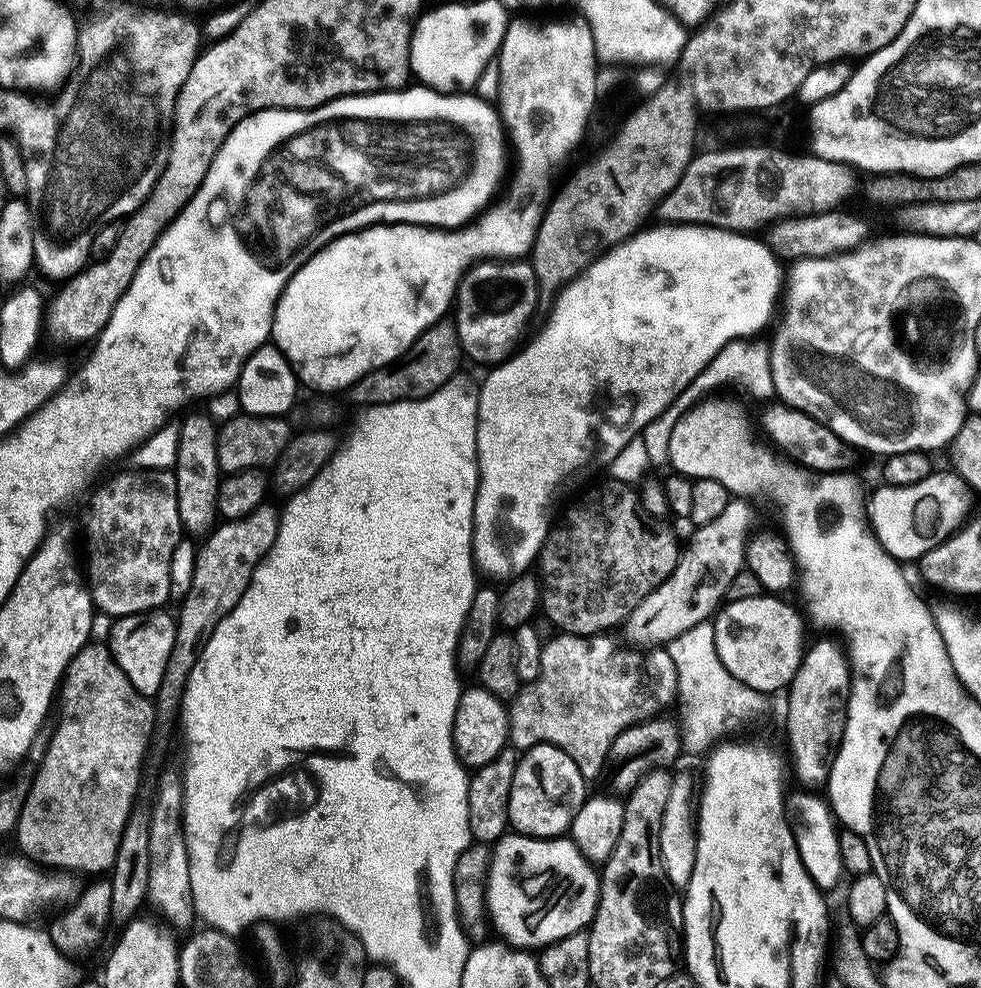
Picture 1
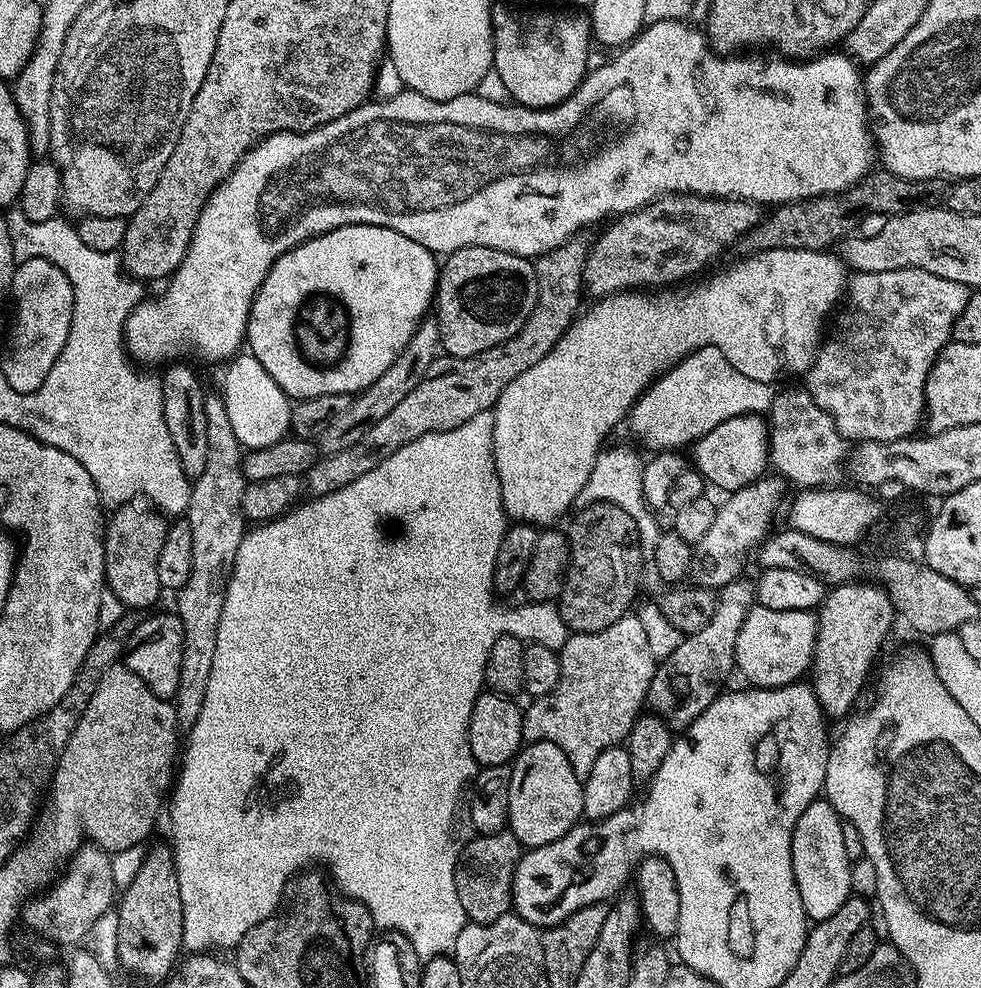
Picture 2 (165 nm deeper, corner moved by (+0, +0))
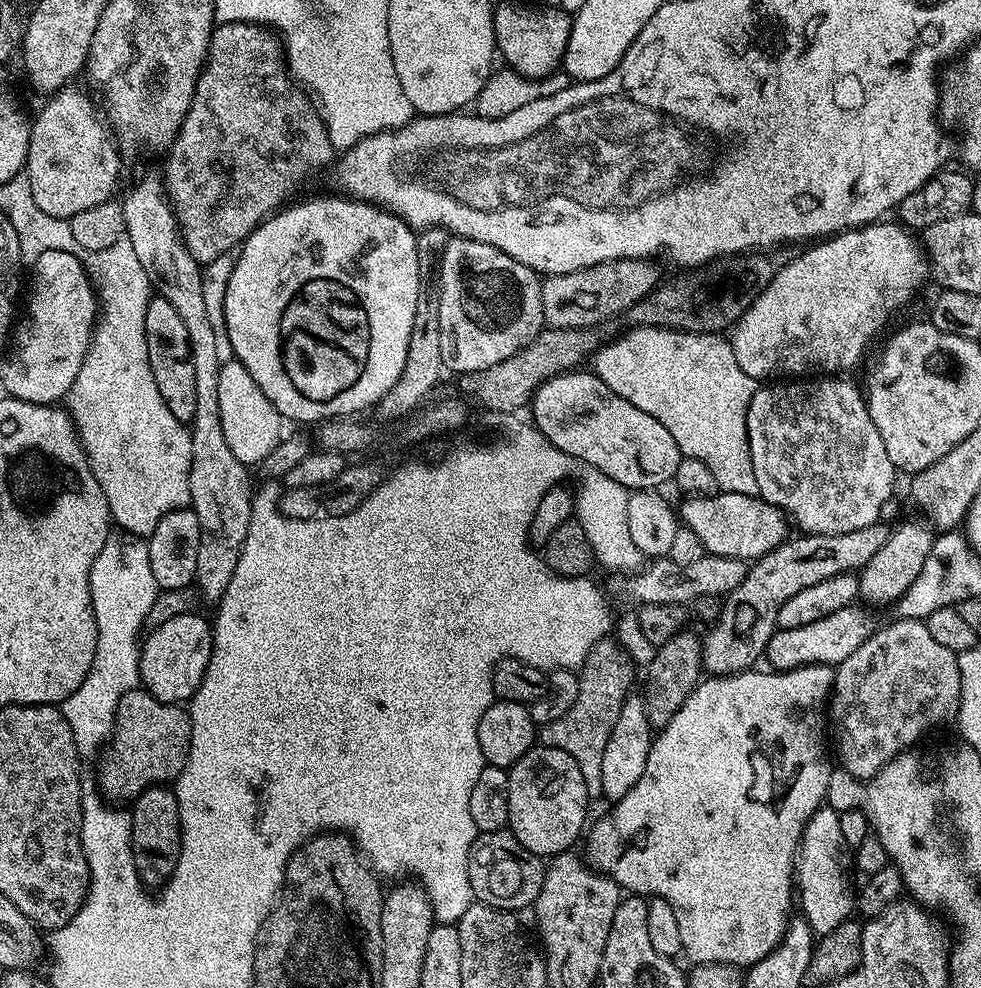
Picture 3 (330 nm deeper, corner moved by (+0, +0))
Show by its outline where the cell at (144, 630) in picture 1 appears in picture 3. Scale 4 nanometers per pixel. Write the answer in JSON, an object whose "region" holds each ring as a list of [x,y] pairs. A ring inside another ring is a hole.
{"region":[[[191,612],[170,618],[143,637],[140,649],[140,684],[144,691],[167,704],[191,701],[206,674],[212,653],[212,624]]]}

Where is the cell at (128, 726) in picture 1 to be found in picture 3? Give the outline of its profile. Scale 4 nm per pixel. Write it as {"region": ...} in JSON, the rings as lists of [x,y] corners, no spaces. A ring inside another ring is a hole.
{"region":[[[137,686],[118,702],[111,741],[99,757],[99,791],[109,801],[131,802],[148,788],[179,781],[191,745],[191,715],[181,705],[162,702]]]}

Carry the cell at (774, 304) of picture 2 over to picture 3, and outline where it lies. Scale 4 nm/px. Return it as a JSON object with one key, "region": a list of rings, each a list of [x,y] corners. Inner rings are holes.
{"region":[[[873,222],[865,224],[863,228],[850,228],[847,232],[841,232],[831,238],[825,239],[823,242],[816,242],[811,245],[809,252],[793,255],[788,261],[785,268],[781,268],[771,282],[766,286],[766,290],[762,290],[762,294],[758,294],[758,298],[750,307],[742,314],[742,318],[731,329],[730,343],[734,350],[734,358],[738,358],[738,366],[742,366],[742,370],[746,370],[746,374],[750,374],[750,378],[757,382],[763,381],[765,378],[780,378],[787,374],[792,378],[804,378],[809,374],[844,374],[847,368],[852,368],[860,360],[860,355],[868,348],[868,343],[875,338],[880,332],[880,327],[899,310],[903,304],[908,304],[912,300],[912,295],[919,290],[930,276],[928,267],[928,258],[922,247],[921,241],[916,240],[909,229],[901,226],[899,223],[884,224],[888,222]]]}

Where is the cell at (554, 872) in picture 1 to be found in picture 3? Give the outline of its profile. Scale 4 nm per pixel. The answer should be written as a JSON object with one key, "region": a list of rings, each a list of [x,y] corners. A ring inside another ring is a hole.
{"region":[[[807,664],[801,668],[790,668],[787,670],[767,670],[768,672],[760,672],[761,670],[749,670],[747,672],[737,672],[734,676],[714,676],[711,678],[701,679],[696,688],[686,698],[686,702],[682,702],[682,706],[678,710],[678,714],[674,714],[674,718],[670,718],[670,722],[662,729],[659,729],[658,735],[652,741],[652,749],[646,758],[646,770],[642,770],[642,778],[638,778],[638,782],[634,782],[634,790],[630,790],[630,794],[626,794],[622,799],[615,801],[611,805],[612,808],[596,825],[589,827],[586,832],[586,840],[588,836],[588,852],[586,851],[586,859],[593,869],[601,872],[604,876],[609,876],[617,886],[625,893],[643,896],[645,898],[659,898],[664,900],[670,910],[674,910],[674,918],[676,925],[682,937],[682,946],[684,947],[683,955],[692,959],[693,965],[698,964],[735,964],[737,966],[751,966],[757,964],[762,958],[766,958],[766,954],[770,954],[770,950],[774,950],[774,946],[778,946],[778,942],[784,937],[784,932],[788,928],[790,913],[792,906],[794,908],[794,865],[797,863],[798,845],[803,838],[803,830],[807,824],[807,820],[811,818],[815,812],[825,803],[828,787],[830,786],[830,774],[834,770],[834,764],[828,761],[828,752],[830,756],[830,748],[824,745],[824,724],[826,728],[826,705],[830,700],[832,683],[836,680],[836,673],[831,664]]]}

